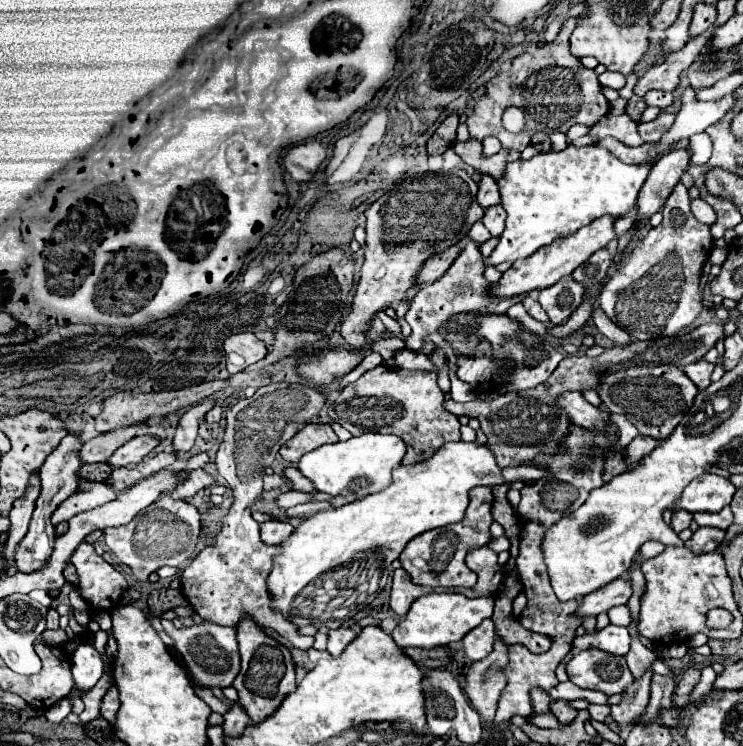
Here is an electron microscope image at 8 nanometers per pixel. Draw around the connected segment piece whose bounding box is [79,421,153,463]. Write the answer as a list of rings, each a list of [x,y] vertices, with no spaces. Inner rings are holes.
[[[143,421],[143,423],[131,423],[129,427],[121,427],[121,429],[101,433],[101,435],[97,435],[95,439],[91,439],[83,445],[79,455],[81,455],[83,463],[103,463],[113,455],[113,451],[119,445],[123,445],[125,441],[129,441],[137,435],[145,435],[151,425],[153,425],[153,421],[151,423]]]

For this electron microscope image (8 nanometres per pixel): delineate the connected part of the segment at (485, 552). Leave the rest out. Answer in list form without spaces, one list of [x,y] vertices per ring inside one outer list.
[[[489,545],[473,547],[467,553],[467,565],[471,571],[477,573],[477,585],[467,589],[467,587],[455,587],[451,591],[461,593],[465,597],[485,597],[485,595],[495,595],[499,583],[503,581],[503,567],[497,561],[497,553]]]

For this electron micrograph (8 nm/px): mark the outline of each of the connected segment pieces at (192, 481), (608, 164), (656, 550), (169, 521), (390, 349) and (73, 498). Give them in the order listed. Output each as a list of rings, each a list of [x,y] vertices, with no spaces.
[[[195,469],[195,471],[191,471],[189,473],[189,477],[187,477],[187,481],[181,485],[177,485],[177,489],[173,491],[177,497],[189,497],[189,495],[193,495],[193,493],[197,493],[199,489],[203,489],[203,487],[209,487],[209,485],[213,485],[215,483],[215,477],[209,473],[209,471],[205,471],[205,469]]]
[[[569,143],[565,149],[541,151],[531,159],[509,161],[497,179],[501,201],[507,211],[505,229],[497,247],[485,259],[485,265],[503,261],[519,261],[531,257],[539,247],[567,237],[593,219],[603,215],[627,215],[635,209],[641,185],[651,165],[623,163],[601,143],[577,147]]]
[[[648,541],[647,543],[644,543],[640,550],[639,550],[639,556],[636,560],[636,562],[633,562],[627,573],[629,574],[634,568],[640,567],[641,563],[649,558],[653,558],[660,553],[662,553],[665,549],[665,545],[661,544],[659,541]]]
[[[161,493],[157,501],[139,511],[127,525],[103,529],[107,547],[115,557],[131,567],[139,581],[146,580],[163,565],[185,565],[185,559],[197,553],[197,537],[201,531],[201,515],[191,501],[175,499],[171,493]]]
[[[398,337],[394,339],[384,339],[377,341],[371,348],[372,352],[381,354],[384,360],[392,359],[395,353],[401,349],[409,349],[405,343]]]
[[[79,479],[79,489],[81,491],[75,491],[73,495],[69,495],[53,511],[53,515],[51,515],[53,525],[57,525],[61,521],[69,521],[71,517],[75,517],[81,511],[97,509],[117,497],[117,493],[113,493],[113,489],[107,487],[107,483],[95,481],[95,479]]]

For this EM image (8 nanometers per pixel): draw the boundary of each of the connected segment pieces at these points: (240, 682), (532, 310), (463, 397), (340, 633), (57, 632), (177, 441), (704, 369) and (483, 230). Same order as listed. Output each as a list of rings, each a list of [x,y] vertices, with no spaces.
[[[243,617],[243,621],[239,621],[237,641],[241,649],[241,671],[233,681],[233,687],[239,691],[239,703],[247,709],[249,717],[253,721],[261,721],[263,717],[267,717],[267,713],[271,713],[271,709],[279,707],[279,701],[283,701],[283,697],[297,685],[293,655],[251,617]]]
[[[527,295],[527,297],[525,297],[525,301],[523,301],[523,305],[525,305],[527,313],[529,313],[533,319],[537,319],[537,321],[541,321],[541,323],[547,323],[547,321],[549,321],[547,313],[541,309],[539,301],[535,299],[535,295]]]
[[[451,367],[449,369],[449,375],[451,375],[451,399],[463,403],[463,401],[469,401],[469,399],[477,399],[473,387],[461,379],[455,377],[455,369]]]
[[[339,627],[339,629],[333,629],[329,631],[329,639],[327,639],[327,651],[337,657],[339,653],[343,653],[343,649],[347,647],[347,643],[351,639],[355,639],[355,631],[353,629],[347,629],[347,627]]]
[[[45,629],[43,633],[41,633],[41,637],[45,639],[45,643],[49,643],[49,645],[61,645],[61,643],[65,643],[67,641],[67,635],[65,635],[65,629]]]
[[[205,399],[199,401],[197,405],[191,405],[179,419],[177,431],[175,431],[175,439],[173,439],[173,449],[177,453],[187,453],[193,447],[193,441],[197,437],[197,429],[199,429],[199,421],[203,419],[203,415],[215,405],[213,399]]]
[[[695,361],[691,365],[687,365],[683,371],[687,373],[687,377],[691,377],[691,381],[695,381],[695,385],[699,385],[699,391],[707,389],[711,385],[711,373],[713,373],[715,365],[709,361]]]
[[[477,221],[477,223],[473,223],[473,227],[469,229],[469,235],[471,235],[471,239],[479,245],[479,243],[483,243],[483,241],[487,241],[489,237],[491,237],[491,233],[489,233],[489,229],[481,223],[481,221]]]

